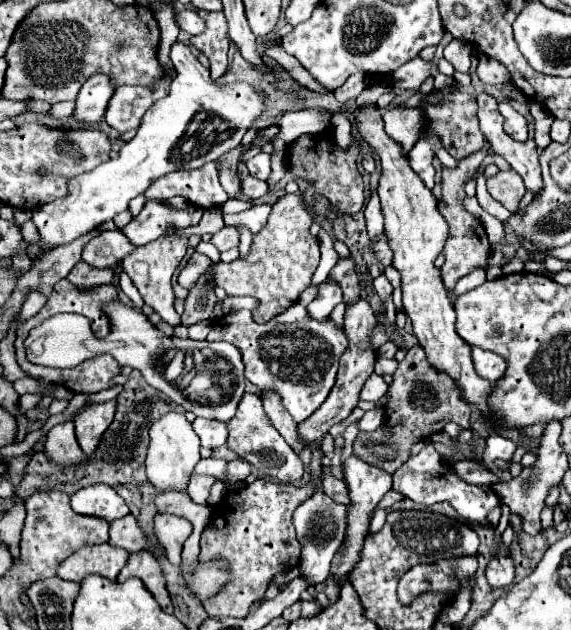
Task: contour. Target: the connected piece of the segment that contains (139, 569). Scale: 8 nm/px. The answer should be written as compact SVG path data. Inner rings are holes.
M139 550L135 554L129 554L127 564L123 566L123 570L119 572L117 580L127 580L131 576L137 576L143 580L143 584L147 586L147 590L155 596L155 600L159 602L159 606L167 612L173 614L173 604L171 604L171 596L167 592L167 582L163 576L163 570L159 566L159 562L155 560L155 556L149 550Z

